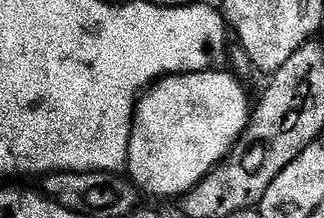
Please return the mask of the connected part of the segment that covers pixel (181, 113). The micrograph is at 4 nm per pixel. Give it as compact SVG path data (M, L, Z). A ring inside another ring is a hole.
M207 70L205 72L179 72L177 76L163 76L162 79L154 81L153 84L150 85L149 88L145 89L143 91L142 95L138 97L138 103L134 106L134 120L130 124L130 140L128 142L128 154L126 155L126 168L128 169L128 173L130 172L129 179L132 181L134 179L134 184L136 187L139 188L140 191L143 192L146 196L178 196L181 197L183 194L190 191L191 188L194 187L194 185L199 184L200 181L205 178L205 176L212 171L214 167L217 166L220 161L223 160L225 156L228 155L231 148L233 148L234 144L238 139L242 137L242 132L244 129L246 129L246 123L250 120L250 114L252 111L252 100L249 100L248 97L246 97L246 88L244 85L241 84L239 77L235 75L233 71L227 70L227 72L218 72L219 70Z

